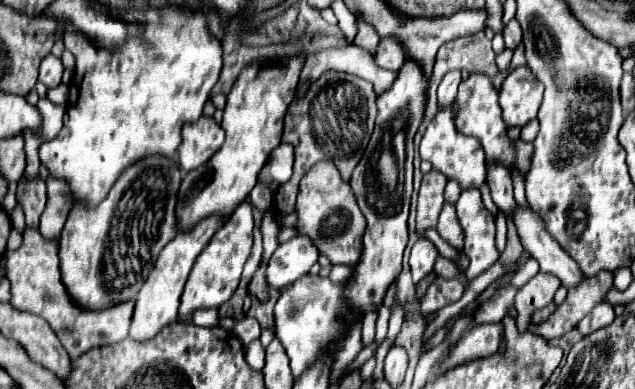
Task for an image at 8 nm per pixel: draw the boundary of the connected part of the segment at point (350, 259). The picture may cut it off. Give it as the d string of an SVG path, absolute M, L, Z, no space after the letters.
M318 162L308 170L308 174L300 182L300 192L296 198L296 224L294 228L298 234L304 234L312 240L320 254L328 256L332 264L346 264L346 266L332 266L328 278L332 284L338 284L340 276L350 276L352 266L358 262L362 254L362 236L366 230L364 216L356 204L356 198L350 190L350 184L340 178L340 172L332 162Z

